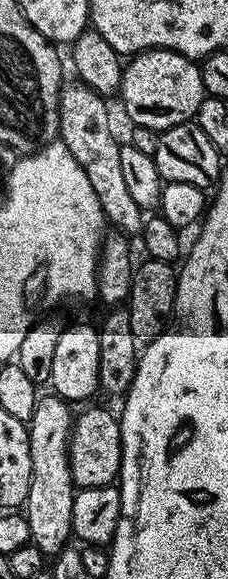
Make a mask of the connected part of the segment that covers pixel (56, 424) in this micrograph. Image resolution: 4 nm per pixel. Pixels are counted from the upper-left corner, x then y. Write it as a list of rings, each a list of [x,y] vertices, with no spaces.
[[[57,396],[39,397],[36,408],[28,423],[30,431],[30,451],[32,452],[32,480],[24,503],[24,513],[30,529],[30,541],[47,556],[60,553],[72,538],[72,504],[76,487],[70,471],[70,432],[74,429],[75,415],[70,414],[71,403]]]

